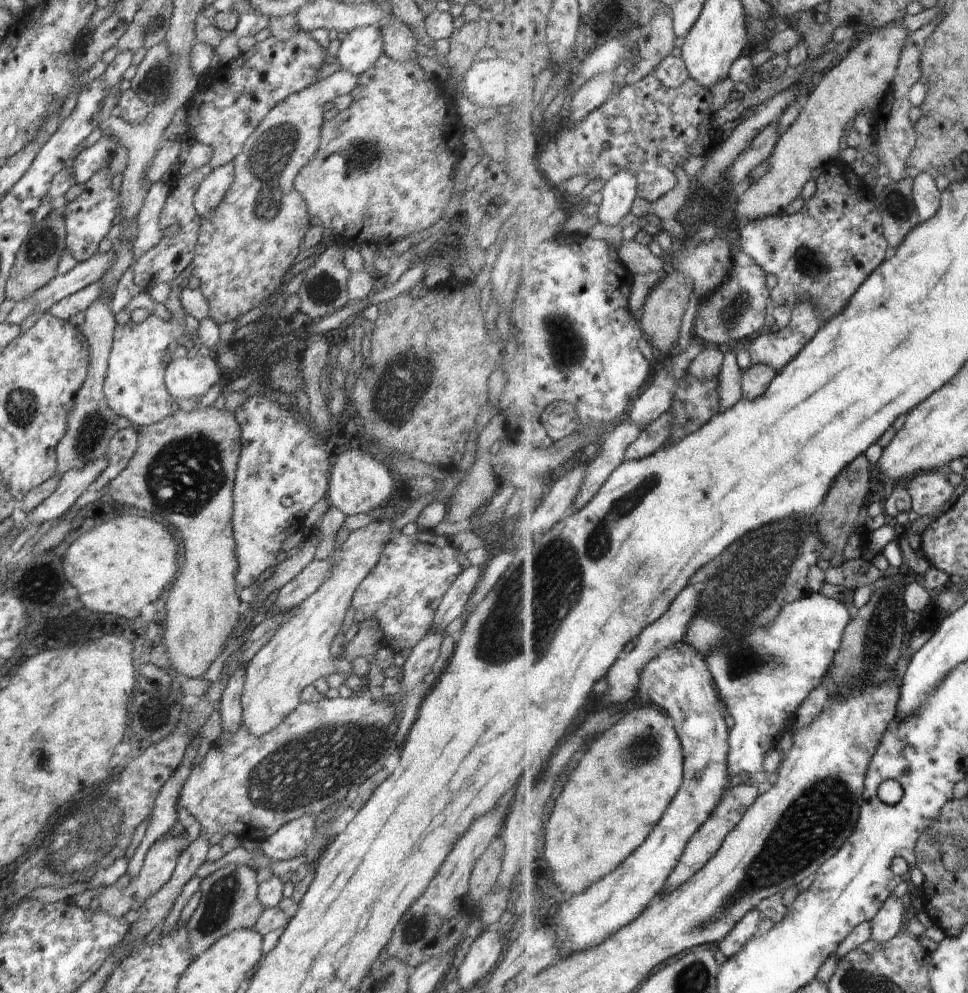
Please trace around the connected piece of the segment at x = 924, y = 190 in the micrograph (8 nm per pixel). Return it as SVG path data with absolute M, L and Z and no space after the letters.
M924 173L915 179L913 187L921 222L933 219L940 212L944 193L938 188L936 177L933 177L932 173Z

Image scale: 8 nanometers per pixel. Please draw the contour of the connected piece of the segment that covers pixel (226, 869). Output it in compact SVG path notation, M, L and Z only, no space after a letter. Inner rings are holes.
M241 863L225 865L202 879L198 907L188 919L189 941L193 958L199 957L223 936L240 929L254 929L264 907L258 900L257 872Z

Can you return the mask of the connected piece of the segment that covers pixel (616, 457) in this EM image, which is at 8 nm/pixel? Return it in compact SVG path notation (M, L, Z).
M624 418L611 428L596 458L590 461L589 471L576 499L577 511L583 509L602 490L608 479L627 460L628 448L643 436L644 426Z

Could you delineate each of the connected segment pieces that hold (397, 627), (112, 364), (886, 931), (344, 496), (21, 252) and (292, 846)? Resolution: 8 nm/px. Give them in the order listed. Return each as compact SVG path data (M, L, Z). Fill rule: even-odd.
M418 530L413 535L400 533L385 544L376 566L362 580L354 591L351 605L355 609L354 620L362 622L366 617L376 619L385 634L384 644L390 645L398 653L416 646L423 639L426 631L433 626L436 609L442 602L448 587L470 566L470 561L445 537L437 536L433 531Z
M150 315L142 323L130 320L125 325L117 324L103 382L104 396L110 410L115 415L128 418L132 426L142 427L172 416L179 406L165 385L165 370L171 361L168 346L174 340L187 343L193 334L196 334L196 330L188 331L185 323L166 322L156 315Z
M893 896L873 920L873 938L881 943L892 940L904 928L906 906L901 898Z
M355 444L333 455L326 496L330 505L342 510L346 517L364 514L386 505L392 494L394 476L390 468L380 462L380 459Z
M51 211L37 224L30 227L27 239L20 245L10 276L5 284L6 298L15 301L32 296L37 290L45 287L57 274L57 266L65 245L65 218L56 211Z
M306 815L283 824L272 836L261 841L259 848L272 861L290 860L305 854L315 835L315 819Z

